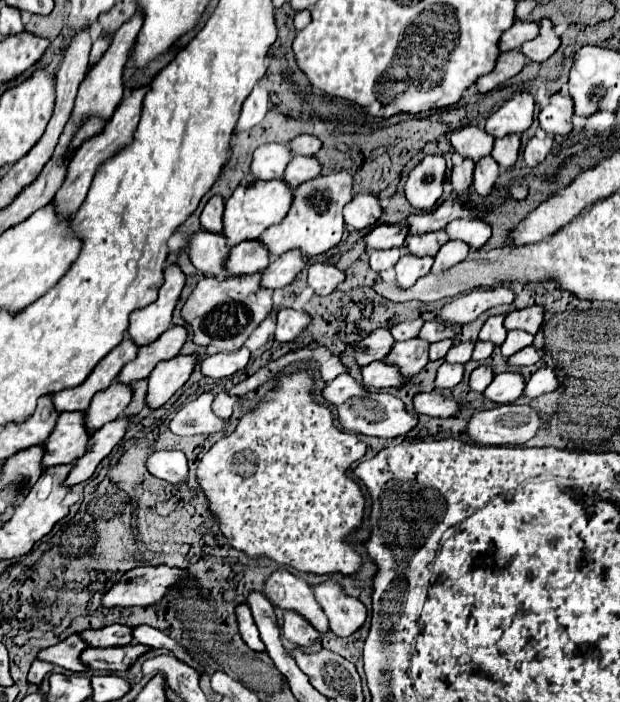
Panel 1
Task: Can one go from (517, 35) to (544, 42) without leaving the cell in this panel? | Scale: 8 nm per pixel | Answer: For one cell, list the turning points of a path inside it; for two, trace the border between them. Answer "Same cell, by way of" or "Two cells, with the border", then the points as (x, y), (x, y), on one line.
Two cells, with the border (520, 50), (521, 45), (523, 45), (523, 43), (526, 43), (531, 39), (535, 39), (535, 37), (539, 34), (538, 22)

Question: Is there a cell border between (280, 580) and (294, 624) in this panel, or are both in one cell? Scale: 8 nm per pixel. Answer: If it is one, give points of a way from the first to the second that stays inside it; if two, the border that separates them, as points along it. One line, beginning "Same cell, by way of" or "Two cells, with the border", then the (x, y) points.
Two cells, with the border (283, 611), (290, 611), (294, 614), (301, 615), (301, 617), (303, 617), (303, 619), (306, 619), (320, 634)

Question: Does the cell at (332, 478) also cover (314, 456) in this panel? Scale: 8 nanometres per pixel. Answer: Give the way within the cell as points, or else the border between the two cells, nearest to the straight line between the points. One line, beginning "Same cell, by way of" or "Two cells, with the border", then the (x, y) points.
Same cell, by way of (314, 474)

